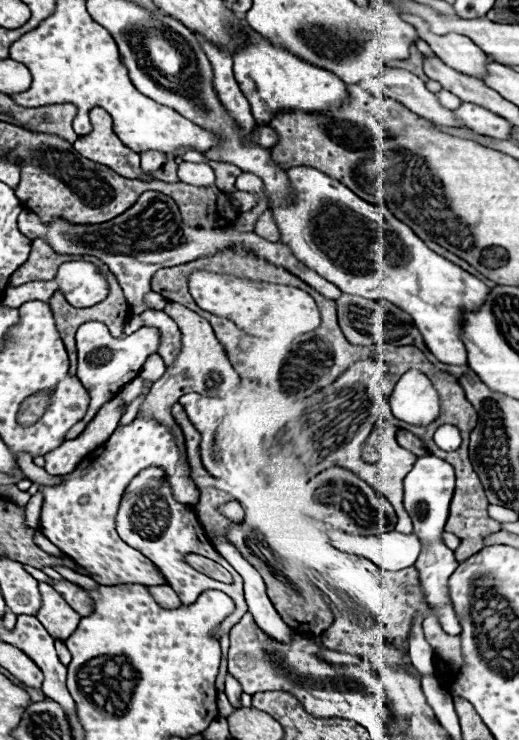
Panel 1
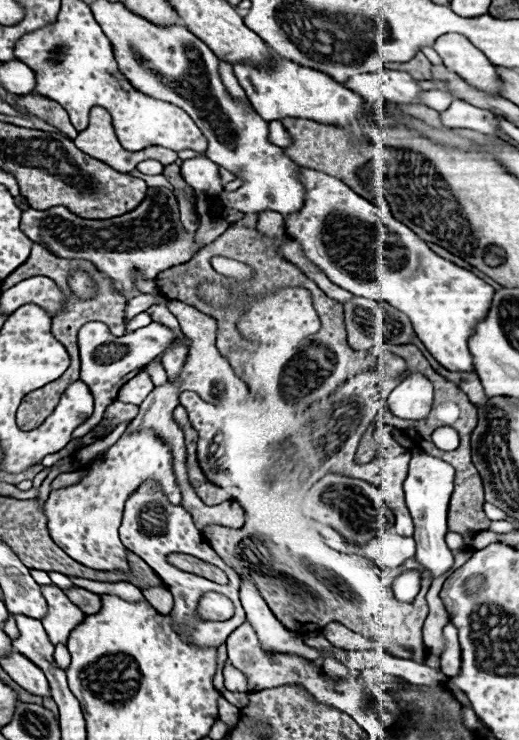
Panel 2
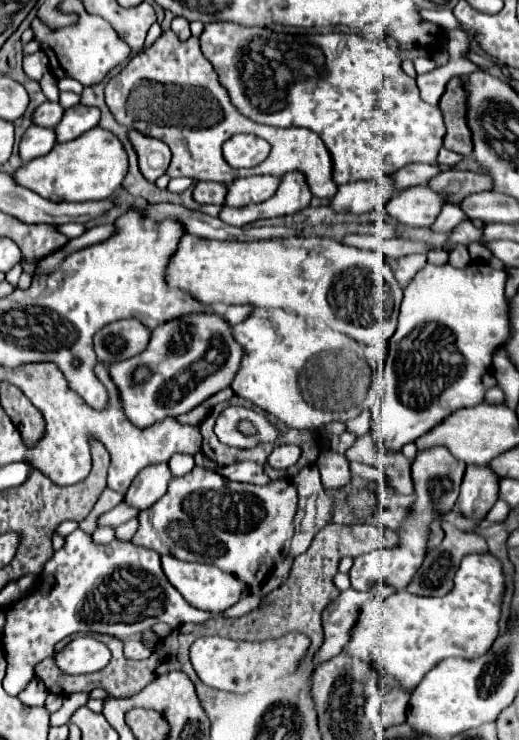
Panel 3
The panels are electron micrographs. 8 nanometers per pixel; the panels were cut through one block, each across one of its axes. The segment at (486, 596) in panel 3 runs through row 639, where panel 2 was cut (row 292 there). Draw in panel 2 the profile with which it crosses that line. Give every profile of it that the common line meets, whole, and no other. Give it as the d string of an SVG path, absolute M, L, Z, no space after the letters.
M302 168L302 182L306 184L306 204L302 212L294 216L286 216L286 234L292 240L298 240L304 248L304 254L334 282L336 286L352 292L354 296L388 302L396 310L404 312L418 338L426 346L426 350L452 372L472 372L474 360L468 350L468 338L476 332L480 320L486 318L492 298L496 290L486 284L482 278L464 270L438 254L434 254L424 240L414 236L408 226L392 218L392 214L384 214L382 208L364 200L356 192L352 192L344 182L310 168Z

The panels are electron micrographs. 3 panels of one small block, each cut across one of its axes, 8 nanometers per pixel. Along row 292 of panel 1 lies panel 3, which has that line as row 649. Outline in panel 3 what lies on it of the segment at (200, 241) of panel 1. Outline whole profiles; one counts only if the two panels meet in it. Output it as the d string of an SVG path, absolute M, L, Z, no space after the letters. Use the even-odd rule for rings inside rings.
M380 584L374 592L358 592L354 588L348 588L344 592L340 592L340 596L336 600L332 600L326 610L322 612L322 626L324 626L324 644L318 650L318 662L326 662L332 656L336 656L346 642L352 636L352 628L358 622L360 616L360 606L370 600L370 598L378 598L384 600L388 596L392 596L394 592L398 592L394 586L390 584ZM128 638L124 640L124 656L132 660L146 660L150 656L150 650L138 642L138 638Z

